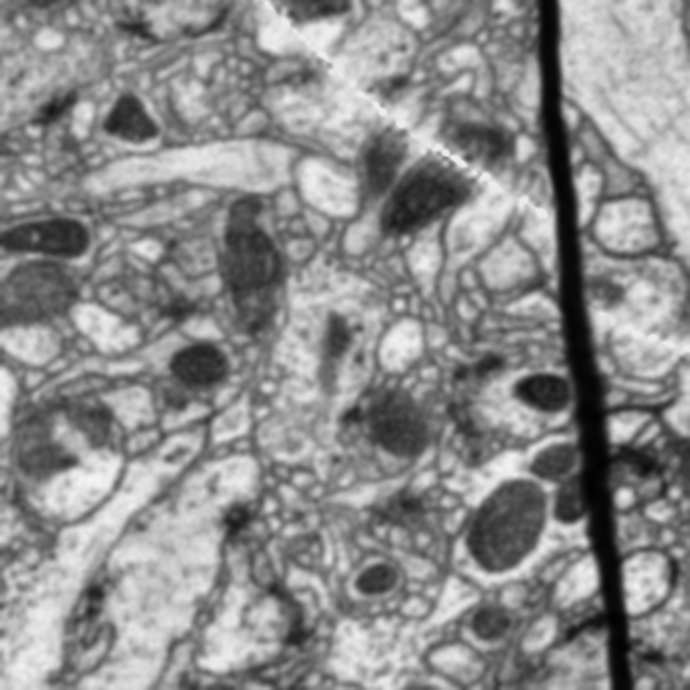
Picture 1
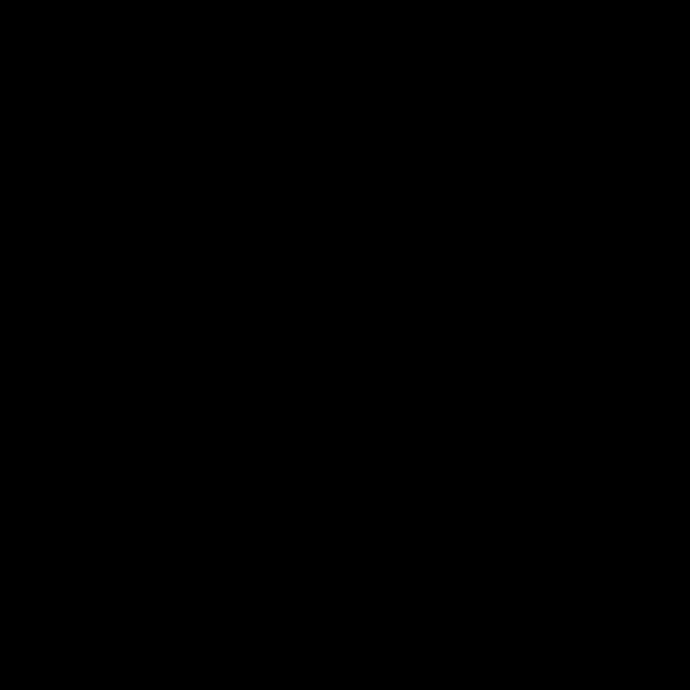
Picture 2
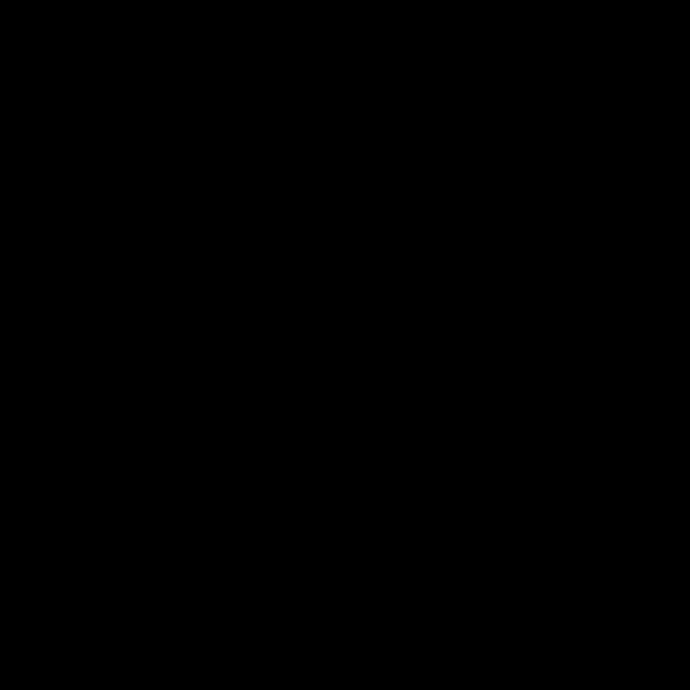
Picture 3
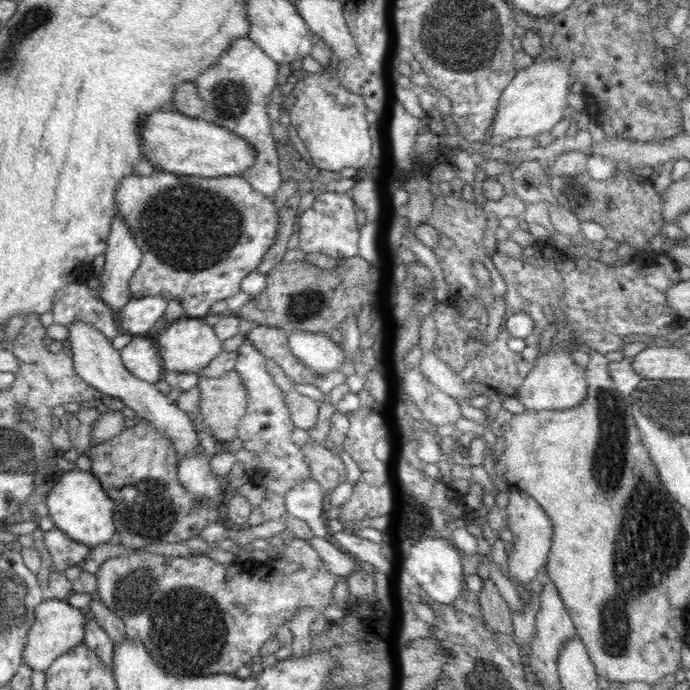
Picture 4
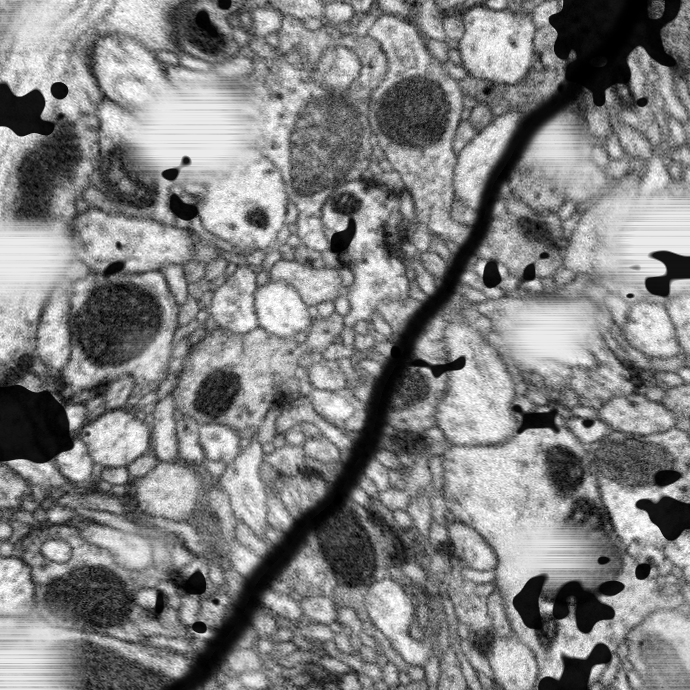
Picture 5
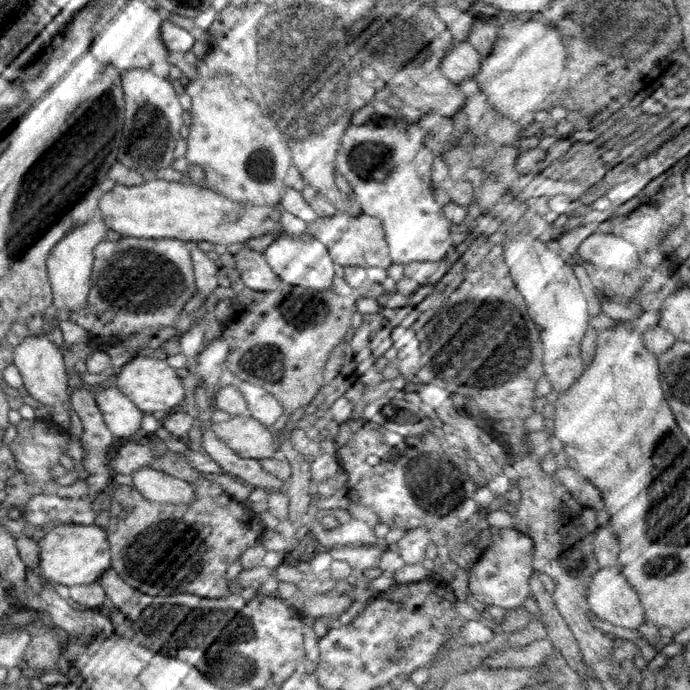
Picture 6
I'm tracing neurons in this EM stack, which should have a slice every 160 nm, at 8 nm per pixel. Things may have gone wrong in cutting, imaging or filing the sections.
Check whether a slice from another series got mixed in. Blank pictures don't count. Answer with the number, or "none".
none

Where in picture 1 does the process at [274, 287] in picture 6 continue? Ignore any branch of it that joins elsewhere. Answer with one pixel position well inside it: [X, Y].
[535, 305]

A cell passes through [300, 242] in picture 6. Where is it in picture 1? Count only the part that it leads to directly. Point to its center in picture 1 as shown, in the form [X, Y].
[402, 345]

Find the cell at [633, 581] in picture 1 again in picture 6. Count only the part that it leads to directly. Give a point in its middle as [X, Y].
[73, 555]

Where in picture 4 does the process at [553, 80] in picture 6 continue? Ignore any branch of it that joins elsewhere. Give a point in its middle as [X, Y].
[533, 101]

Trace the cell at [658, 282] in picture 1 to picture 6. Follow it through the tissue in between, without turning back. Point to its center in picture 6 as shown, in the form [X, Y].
[142, 282]

